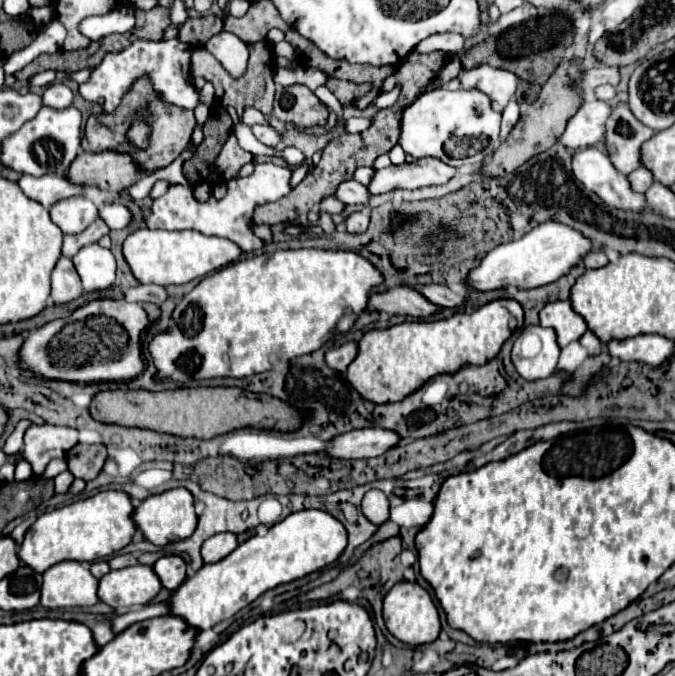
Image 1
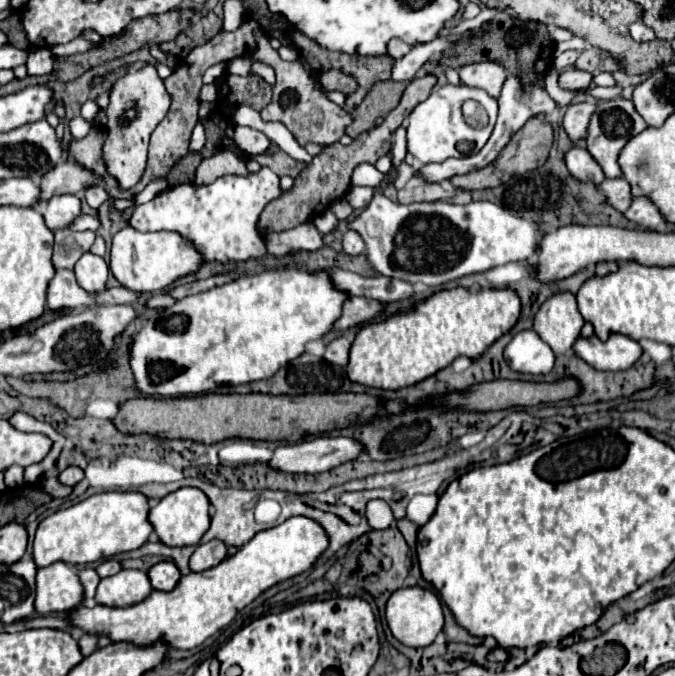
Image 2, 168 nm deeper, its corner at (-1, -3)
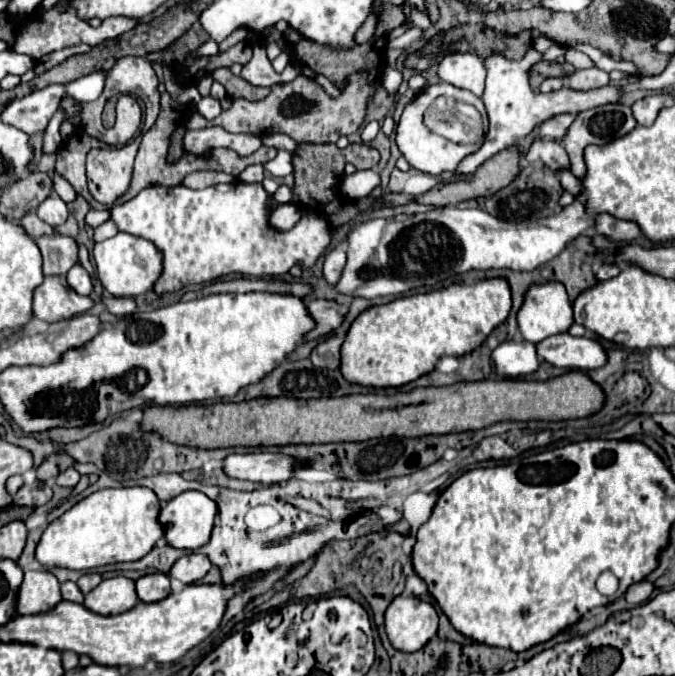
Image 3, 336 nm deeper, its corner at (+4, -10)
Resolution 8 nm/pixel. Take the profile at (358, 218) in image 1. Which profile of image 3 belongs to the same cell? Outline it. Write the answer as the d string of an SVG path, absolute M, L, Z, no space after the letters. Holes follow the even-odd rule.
M333 249L325 255L325 263L323 263L323 277L329 285L339 281L339 275L345 267L345 253L341 249Z

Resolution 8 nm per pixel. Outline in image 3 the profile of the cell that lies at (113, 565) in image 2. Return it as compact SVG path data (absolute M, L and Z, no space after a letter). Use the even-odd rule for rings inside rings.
M89 573L89 575L83 575L79 581L77 581L77 587L81 589L83 595L87 595L91 589L95 589L97 585L101 583L101 575L99 573Z

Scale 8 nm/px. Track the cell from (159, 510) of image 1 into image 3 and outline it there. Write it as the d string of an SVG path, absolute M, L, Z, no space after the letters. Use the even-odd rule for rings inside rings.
M185 491L171 499L159 515L169 545L177 549L197 549L209 541L217 503L201 491Z

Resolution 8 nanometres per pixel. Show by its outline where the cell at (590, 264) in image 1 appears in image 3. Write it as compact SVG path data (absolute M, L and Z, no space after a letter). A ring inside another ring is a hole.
M603 263L603 265L597 269L597 279L599 279L599 281L613 279L615 275L619 275L619 267L617 267L615 263Z

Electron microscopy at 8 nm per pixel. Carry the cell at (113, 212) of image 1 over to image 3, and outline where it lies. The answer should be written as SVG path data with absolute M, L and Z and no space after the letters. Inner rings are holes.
M27 213L25 217L15 219L15 223L17 223L19 227L23 227L23 231L25 231L31 239L37 239L37 237L41 237L41 235L51 235L51 233L55 233L53 227L47 225L47 223L43 223L35 213Z

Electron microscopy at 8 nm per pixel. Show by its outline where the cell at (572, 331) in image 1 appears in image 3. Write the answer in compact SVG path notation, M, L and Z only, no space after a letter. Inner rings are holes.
M547 281L531 285L517 311L517 325L529 343L565 333L573 325L573 307L563 283Z

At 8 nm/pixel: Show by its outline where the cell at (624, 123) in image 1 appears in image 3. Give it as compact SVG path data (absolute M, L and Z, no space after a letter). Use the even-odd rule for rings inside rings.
M615 103L615 105L603 105L603 107L595 107L595 109L587 109L587 111L581 111L577 113L575 121L571 123L571 127L567 129L567 135L563 137L563 147L569 155L569 161L571 161L571 167L569 171L575 175L575 177L583 177L583 147L587 145L603 145L603 143L609 143L613 139L619 139L623 135L627 135L631 129L635 127L635 117L631 113L631 107L627 105L621 105L621 103Z

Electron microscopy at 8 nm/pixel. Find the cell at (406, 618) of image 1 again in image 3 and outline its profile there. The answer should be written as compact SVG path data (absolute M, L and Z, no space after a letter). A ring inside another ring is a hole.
M395 597L385 613L389 641L399 651L419 651L437 635L437 611L419 597Z

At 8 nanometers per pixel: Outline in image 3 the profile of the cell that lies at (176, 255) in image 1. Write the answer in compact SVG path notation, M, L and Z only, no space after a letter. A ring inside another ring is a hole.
M117 233L107 241L95 243L91 255L103 289L115 297L137 297L151 291L161 271L161 255L159 251L155 251L155 245L129 233Z

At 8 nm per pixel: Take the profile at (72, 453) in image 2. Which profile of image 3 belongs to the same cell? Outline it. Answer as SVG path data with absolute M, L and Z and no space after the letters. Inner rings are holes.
M45 459L39 467L37 467L37 479L39 481L51 481L57 475L57 465L53 459Z

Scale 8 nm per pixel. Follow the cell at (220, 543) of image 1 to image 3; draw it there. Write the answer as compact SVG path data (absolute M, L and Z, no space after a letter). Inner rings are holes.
M191 553L191 555L185 555L181 559L177 559L171 569L169 569L169 577L185 583L185 585L191 585L199 579L203 579L207 575L207 571L211 569L211 563L205 555L199 555L199 553Z

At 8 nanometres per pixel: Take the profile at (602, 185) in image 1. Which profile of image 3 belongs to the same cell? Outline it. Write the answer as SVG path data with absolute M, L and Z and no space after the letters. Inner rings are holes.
M535 139L527 151L527 161L541 159L547 167L553 171L559 171L559 167L569 167L567 153L563 151L563 145L549 139Z

